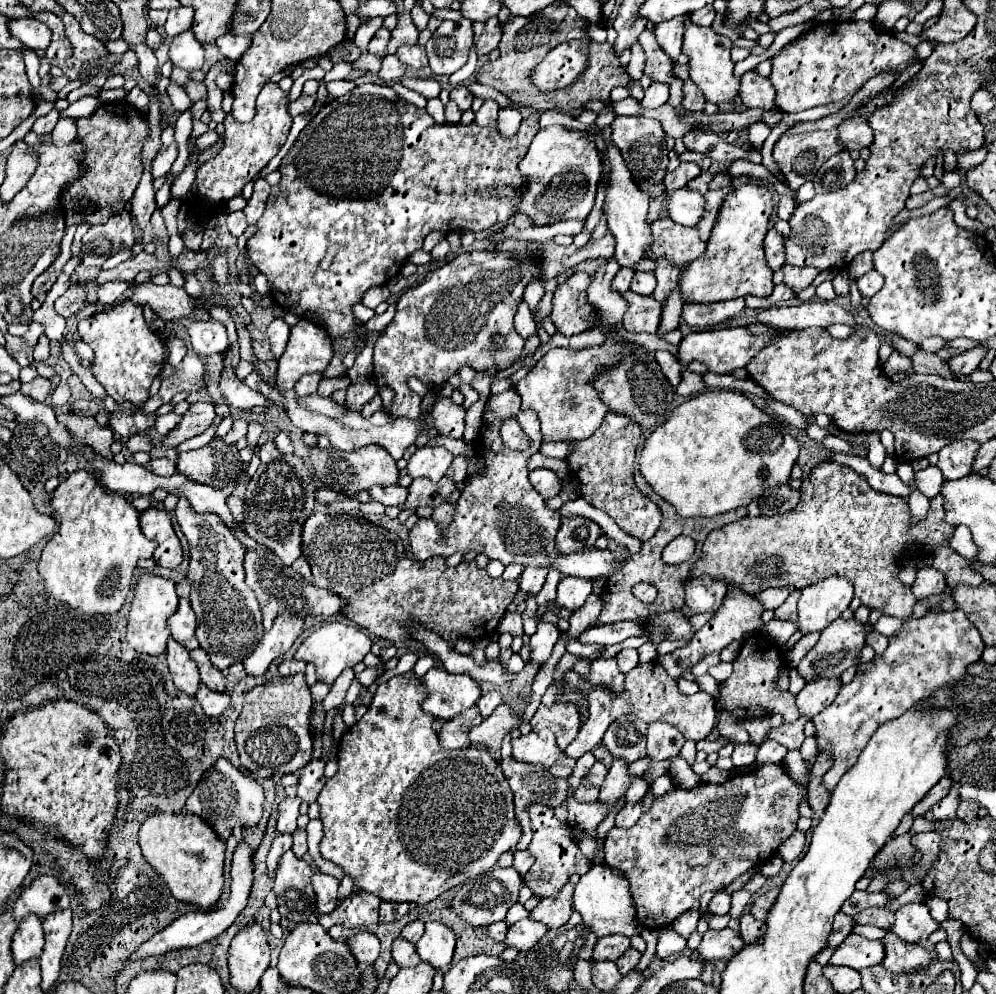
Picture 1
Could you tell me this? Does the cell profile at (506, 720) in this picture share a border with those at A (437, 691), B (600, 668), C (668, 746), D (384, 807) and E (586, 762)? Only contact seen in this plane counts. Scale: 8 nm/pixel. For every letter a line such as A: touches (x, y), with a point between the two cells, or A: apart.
A: apart
B: apart
C: apart
D: touches (484, 748)
E: apart

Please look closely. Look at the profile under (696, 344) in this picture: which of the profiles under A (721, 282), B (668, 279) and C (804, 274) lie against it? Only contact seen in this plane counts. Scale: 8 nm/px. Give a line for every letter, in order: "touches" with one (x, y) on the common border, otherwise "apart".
A: apart
B: apart
C: apart

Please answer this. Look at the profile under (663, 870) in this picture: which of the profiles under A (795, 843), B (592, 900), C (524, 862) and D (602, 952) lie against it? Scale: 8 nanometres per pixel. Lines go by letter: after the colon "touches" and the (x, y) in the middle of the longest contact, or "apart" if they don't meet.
A: touches (783, 840)
B: touches (629, 891)
C: apart
D: apart

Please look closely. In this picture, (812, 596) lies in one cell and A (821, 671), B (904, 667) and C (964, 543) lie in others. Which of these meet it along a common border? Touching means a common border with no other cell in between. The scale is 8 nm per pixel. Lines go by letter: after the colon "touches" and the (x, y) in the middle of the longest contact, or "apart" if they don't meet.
A: touches (830, 622)
B: apart
C: apart

